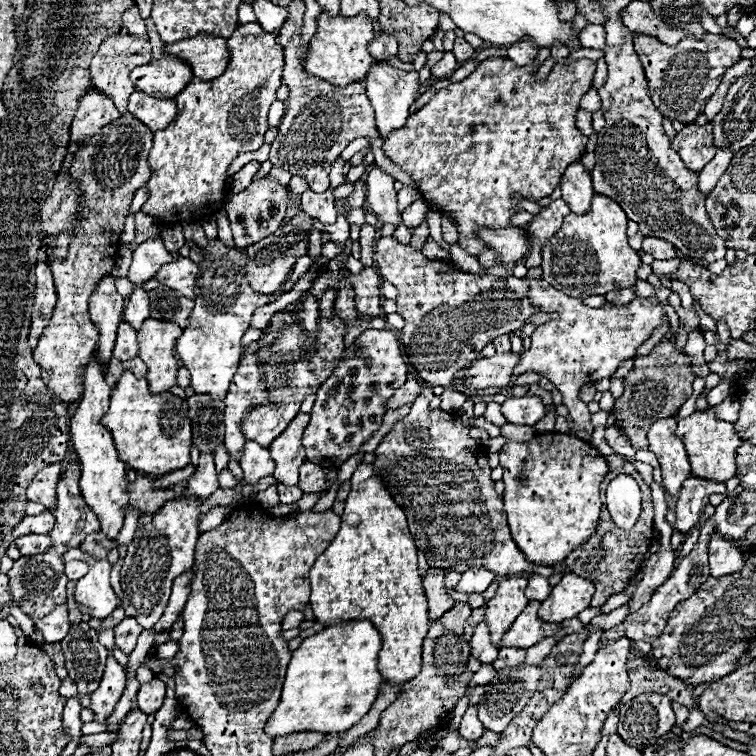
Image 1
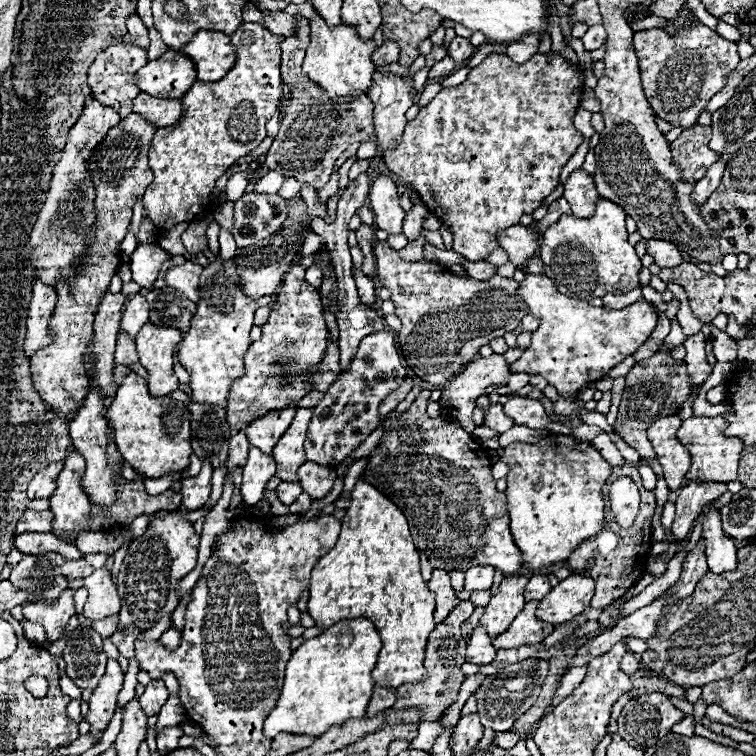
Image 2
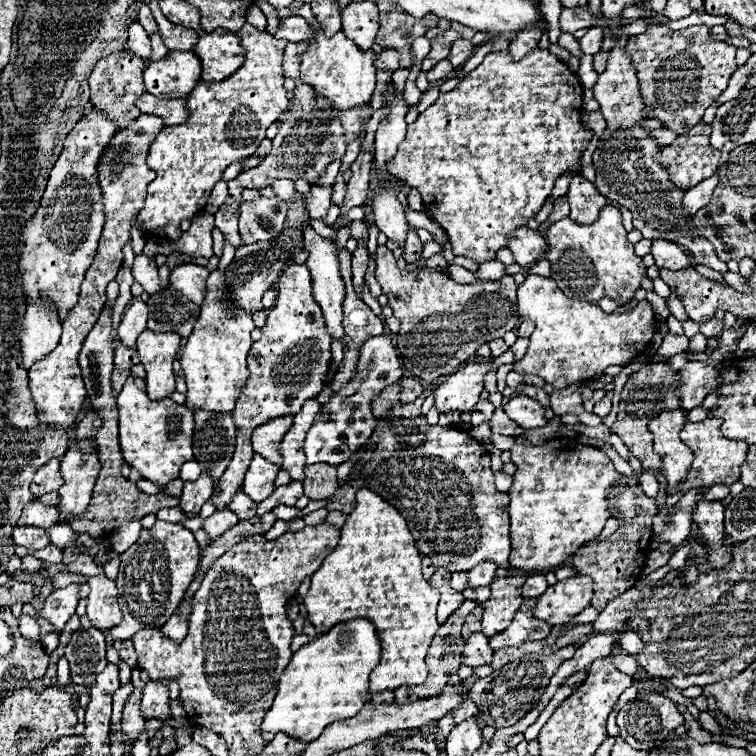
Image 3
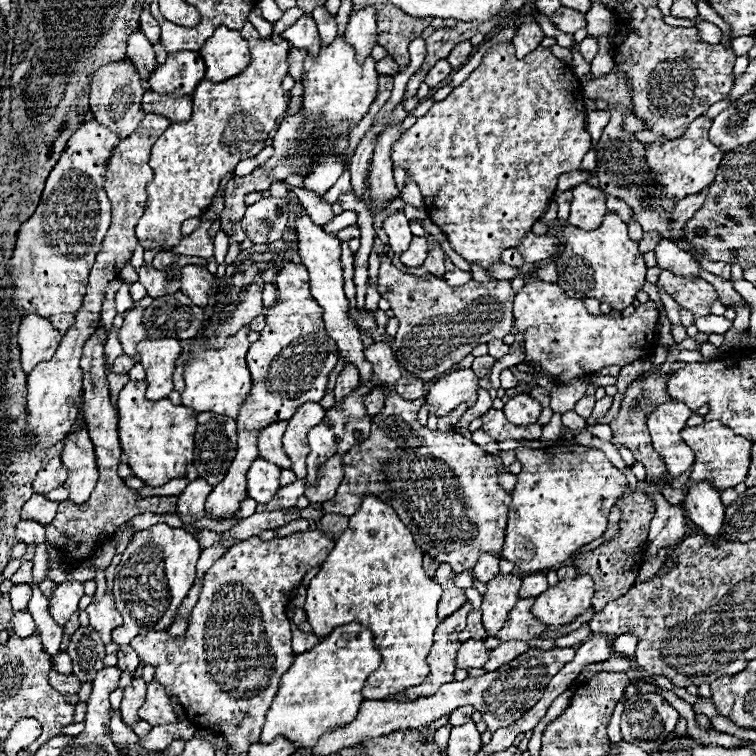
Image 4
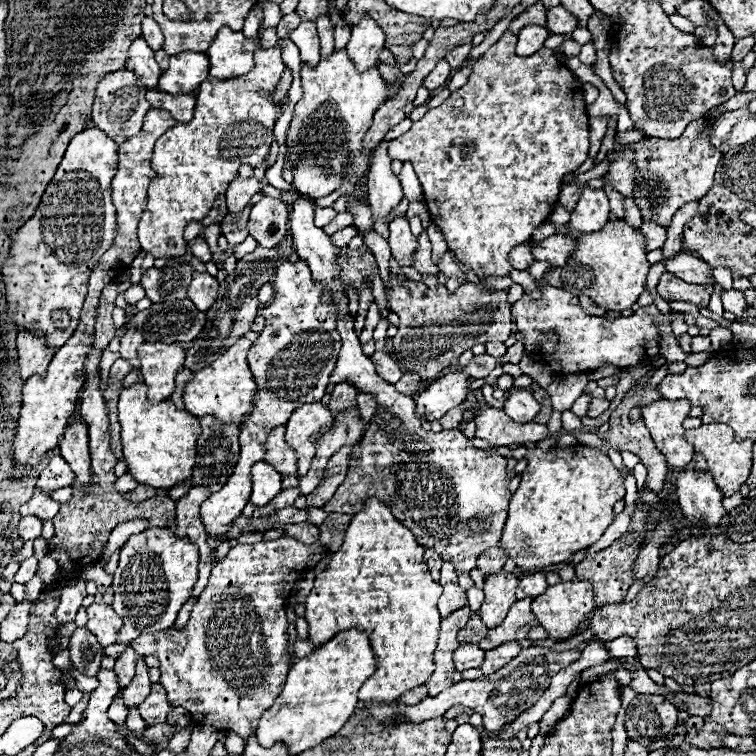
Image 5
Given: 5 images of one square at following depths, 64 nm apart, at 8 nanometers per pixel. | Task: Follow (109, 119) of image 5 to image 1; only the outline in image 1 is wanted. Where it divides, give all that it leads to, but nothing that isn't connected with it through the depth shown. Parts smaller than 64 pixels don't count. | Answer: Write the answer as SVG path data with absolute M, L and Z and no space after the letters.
M114 32L114 34L108 34L108 38L100 44L96 56L92 58L92 64L90 64L90 76L92 76L92 86L104 90L104 94L108 94L116 108L120 112L126 112L126 102L128 102L128 96L136 90L136 86L132 86L130 82L130 72L132 68L136 66L142 66L142 64L148 64L152 58L152 50L150 50L150 42L134 36L134 34L128 34L128 32Z

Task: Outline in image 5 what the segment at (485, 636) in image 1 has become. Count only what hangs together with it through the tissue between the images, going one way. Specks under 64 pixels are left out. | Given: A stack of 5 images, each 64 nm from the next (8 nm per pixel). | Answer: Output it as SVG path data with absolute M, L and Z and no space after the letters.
M462 644L456 652L454 652L454 664L458 672L470 670L470 668L480 668L484 662L484 650L480 650L478 644Z

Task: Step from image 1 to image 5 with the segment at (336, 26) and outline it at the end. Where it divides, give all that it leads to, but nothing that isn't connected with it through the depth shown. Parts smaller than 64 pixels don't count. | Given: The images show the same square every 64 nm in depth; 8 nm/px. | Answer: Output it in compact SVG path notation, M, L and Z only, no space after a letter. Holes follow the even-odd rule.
M334 50L328 58L320 58L316 66L304 62L300 76L304 96L296 104L288 138L298 138L300 144L328 144L328 148L298 148L292 154L296 162L292 184L300 194L324 198L340 186L342 178L350 178L350 182L356 184L356 180L366 176L370 156L360 154L362 138L372 124L374 110L386 100L386 86L374 68L358 74L346 50ZM320 106L330 106L334 112L320 112Z

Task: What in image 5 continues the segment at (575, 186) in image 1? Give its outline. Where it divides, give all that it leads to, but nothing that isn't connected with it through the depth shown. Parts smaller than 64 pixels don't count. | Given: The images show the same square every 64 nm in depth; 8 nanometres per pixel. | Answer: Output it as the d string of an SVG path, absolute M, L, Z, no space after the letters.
M584 186L580 200L570 214L570 224L576 230L592 232L592 230L600 230L600 226L604 226L608 216L610 216L610 208L604 190L594 190L590 186Z

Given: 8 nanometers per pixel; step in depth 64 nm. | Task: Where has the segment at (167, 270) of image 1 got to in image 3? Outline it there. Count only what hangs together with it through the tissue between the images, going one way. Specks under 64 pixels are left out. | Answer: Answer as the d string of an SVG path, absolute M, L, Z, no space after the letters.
M182 264L182 266L178 266L178 268L172 270L170 284L176 290L180 290L186 298L190 298L192 302L196 302L200 306L200 302L204 300L206 278L208 278L208 270L204 266Z

